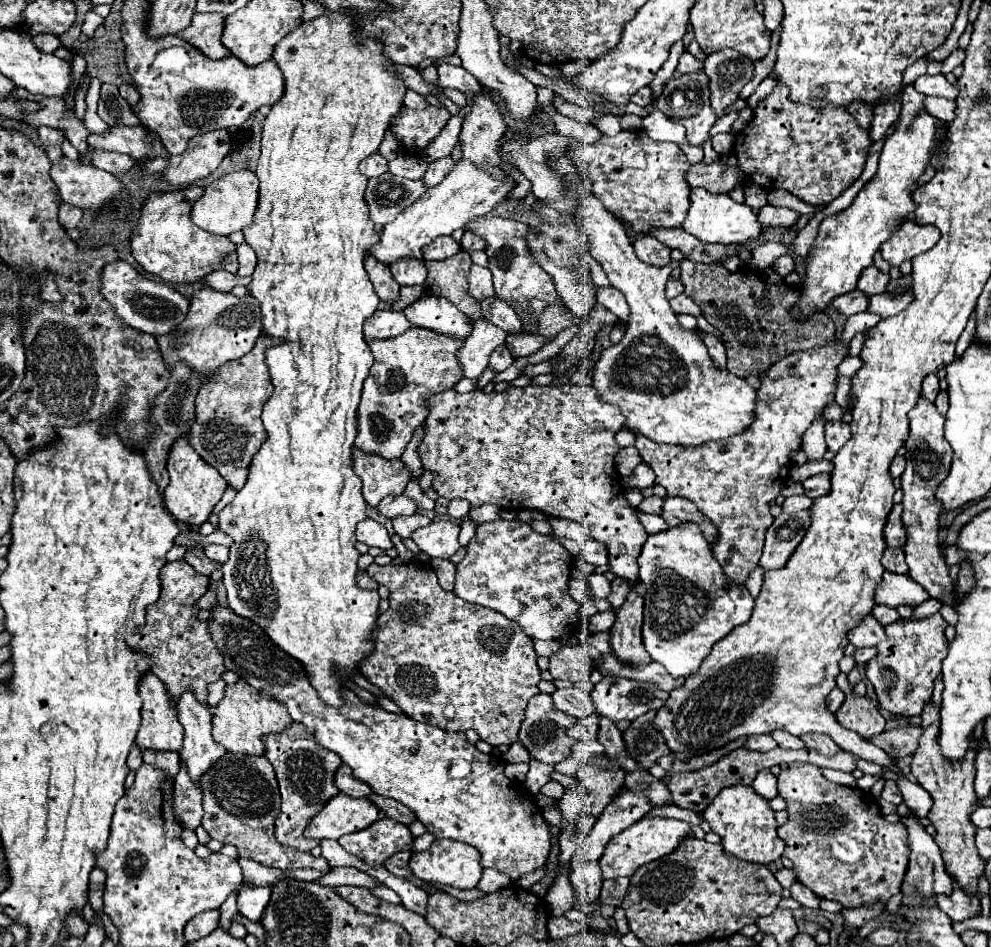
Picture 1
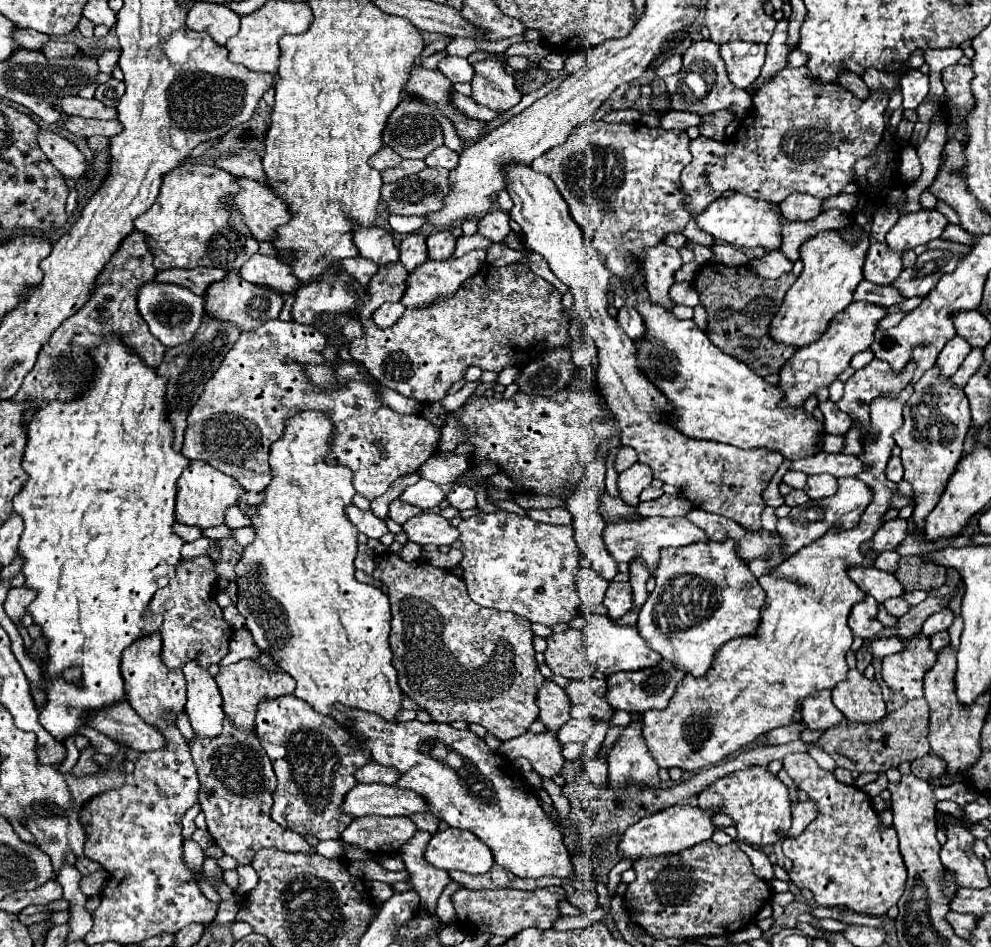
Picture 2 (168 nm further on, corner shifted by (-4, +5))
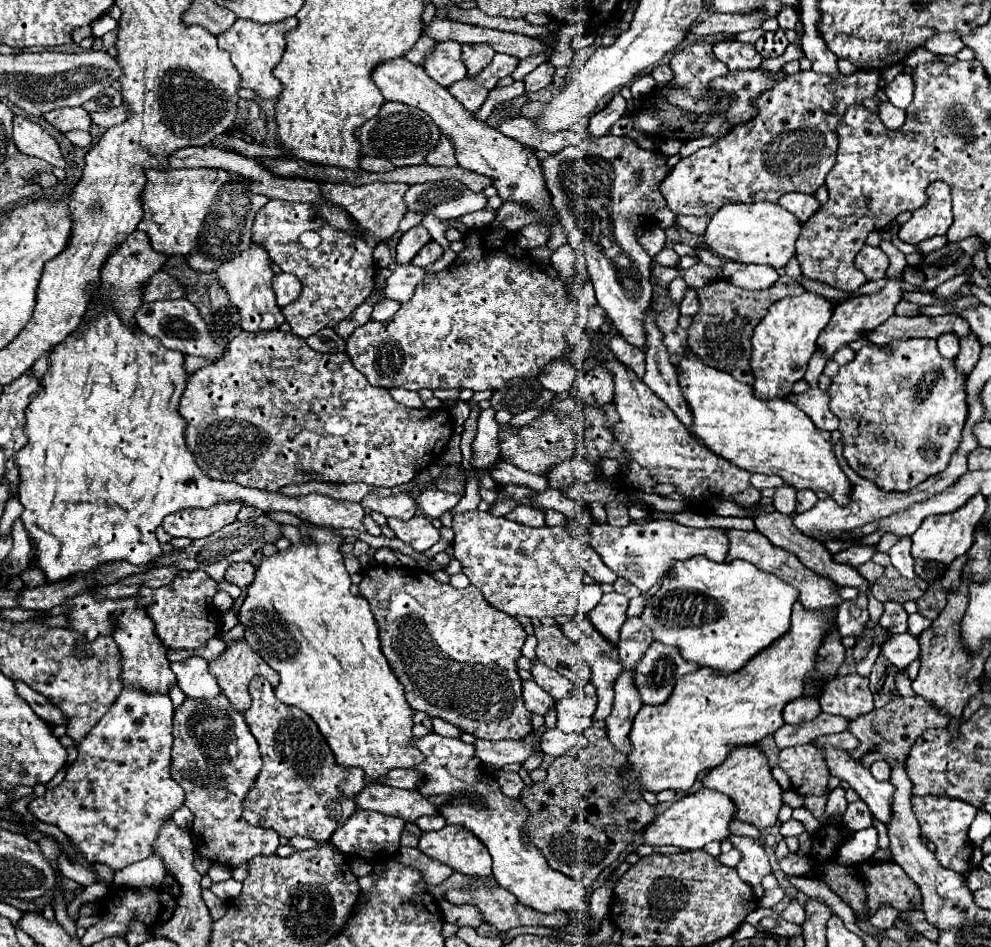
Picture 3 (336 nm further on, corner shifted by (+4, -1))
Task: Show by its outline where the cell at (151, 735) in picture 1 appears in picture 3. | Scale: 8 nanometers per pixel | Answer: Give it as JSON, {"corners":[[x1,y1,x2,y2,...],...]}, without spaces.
{"corners":[[127,610,123,614,115,616,117,628,113,634,113,640,119,646,121,652,121,682,125,686,135,686,145,692,163,692,169,694,169,686,175,684,175,674,169,668,167,652,161,644,161,640,155,634,153,620,143,610]]}

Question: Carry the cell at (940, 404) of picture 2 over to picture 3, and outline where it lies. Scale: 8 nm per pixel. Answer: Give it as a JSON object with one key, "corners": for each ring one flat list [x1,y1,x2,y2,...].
{"corners":[[895,340,885,350,863,346,855,360,841,366,829,386,829,408,839,418,843,456,849,466,863,478,885,490,911,490,933,474,947,468,947,460,961,440,961,430,967,418,965,376,955,372,955,362,943,360,935,340]]}

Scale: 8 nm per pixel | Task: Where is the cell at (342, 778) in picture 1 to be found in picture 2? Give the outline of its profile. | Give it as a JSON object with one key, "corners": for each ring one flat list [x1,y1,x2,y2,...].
{"corners":[[369,762,357,772,359,782,379,782,379,784,395,784,399,780,399,772,395,768,381,766,379,762]]}

